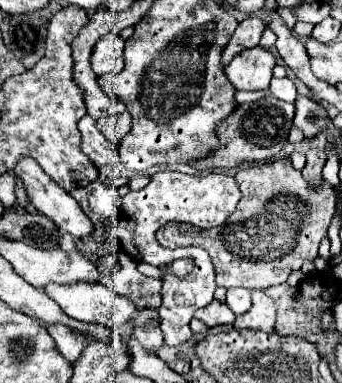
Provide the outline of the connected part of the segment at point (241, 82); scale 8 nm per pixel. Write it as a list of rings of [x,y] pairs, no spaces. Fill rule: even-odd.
[[[255,46],[237,54],[227,64],[225,74],[237,90],[265,90],[269,88],[275,66],[277,58],[269,50]]]

